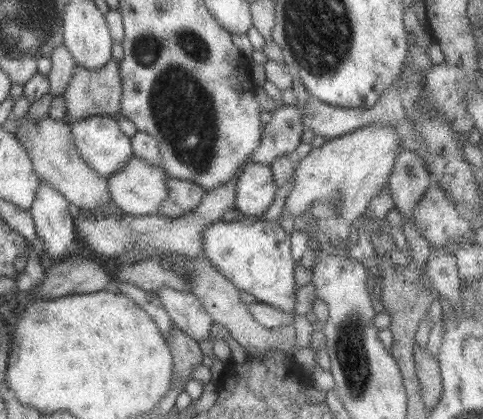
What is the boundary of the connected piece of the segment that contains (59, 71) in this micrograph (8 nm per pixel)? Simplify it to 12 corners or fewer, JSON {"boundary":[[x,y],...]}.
{"boundary":[[63,45],[52,50],[48,93],[66,90],[77,65]]}

